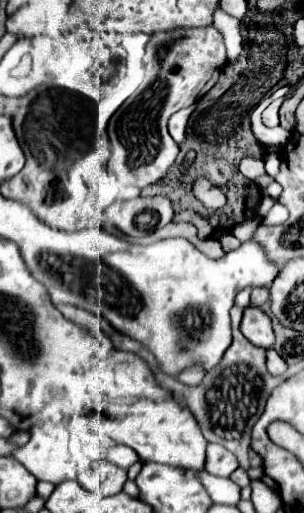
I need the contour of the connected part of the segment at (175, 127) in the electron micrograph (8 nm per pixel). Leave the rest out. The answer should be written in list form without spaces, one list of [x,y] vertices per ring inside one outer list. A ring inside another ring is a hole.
[[[191,105],[187,109],[179,109],[177,113],[173,113],[169,117],[169,133],[177,143],[181,143],[185,139],[185,127],[187,127],[187,121],[189,121],[189,115],[193,113],[193,109],[195,109],[195,105]]]

